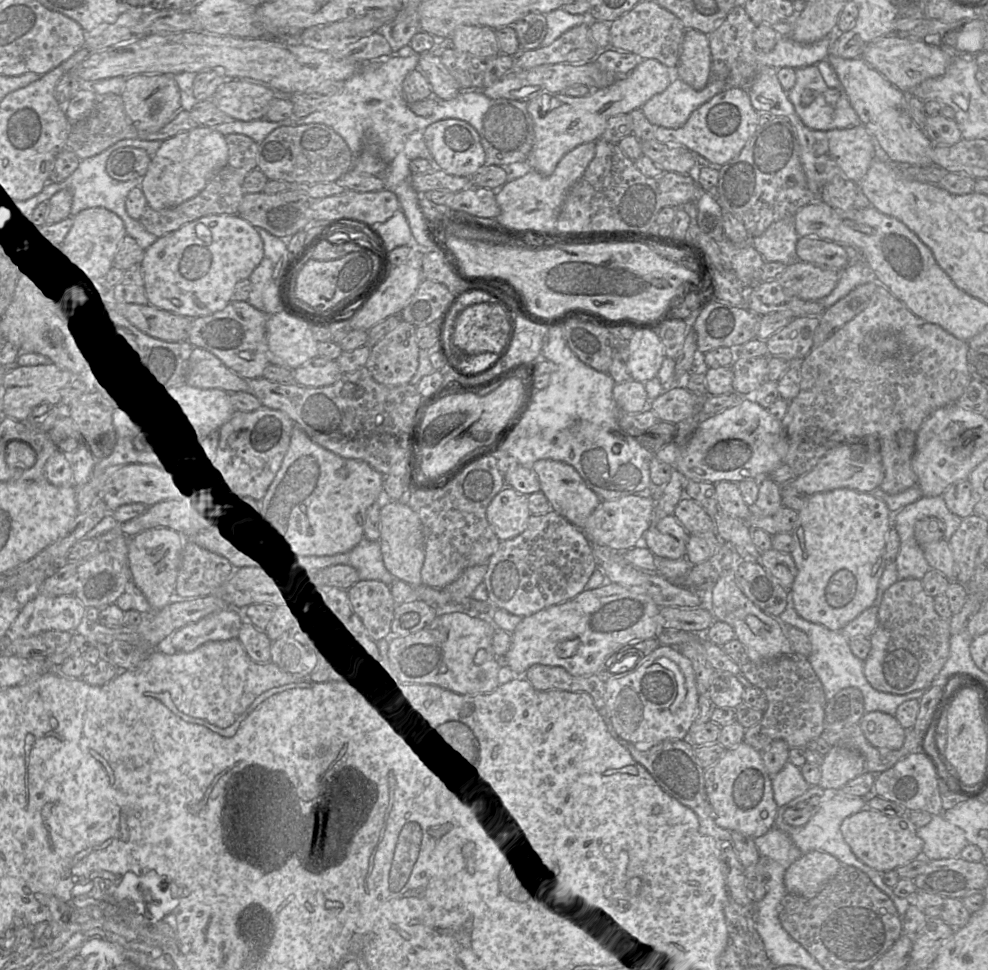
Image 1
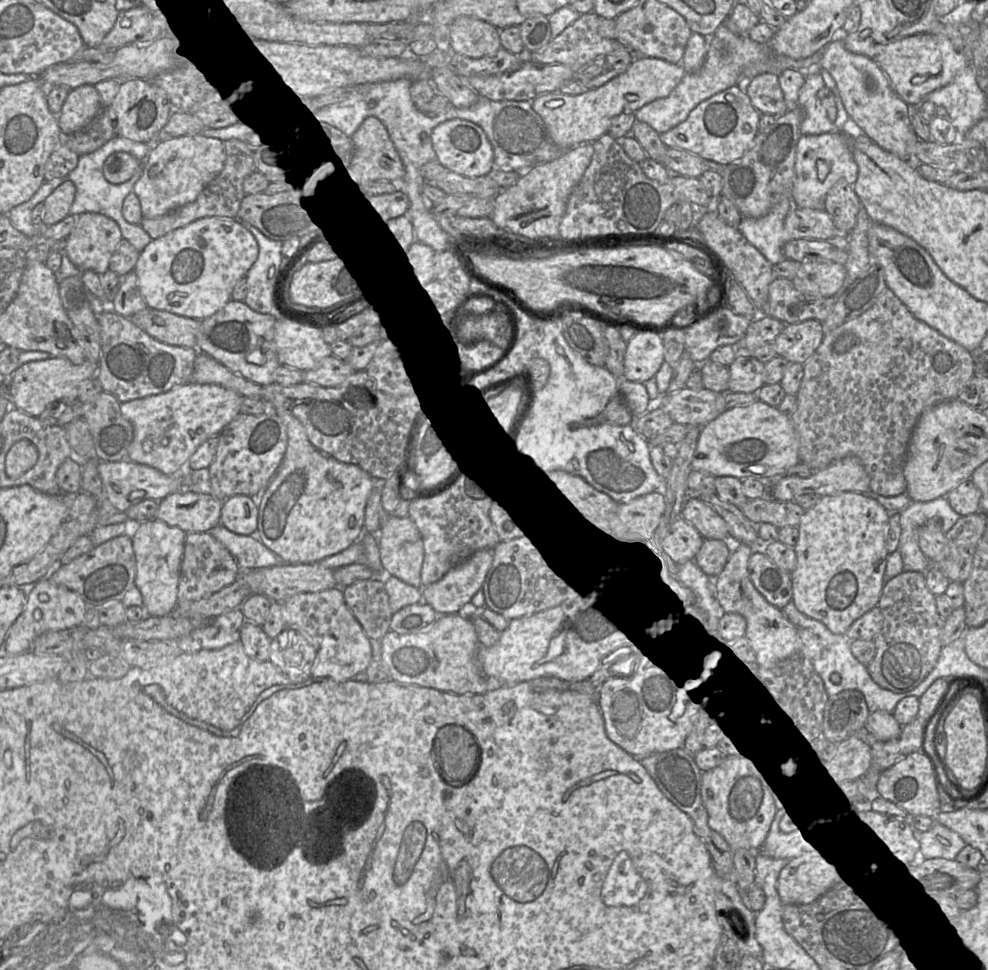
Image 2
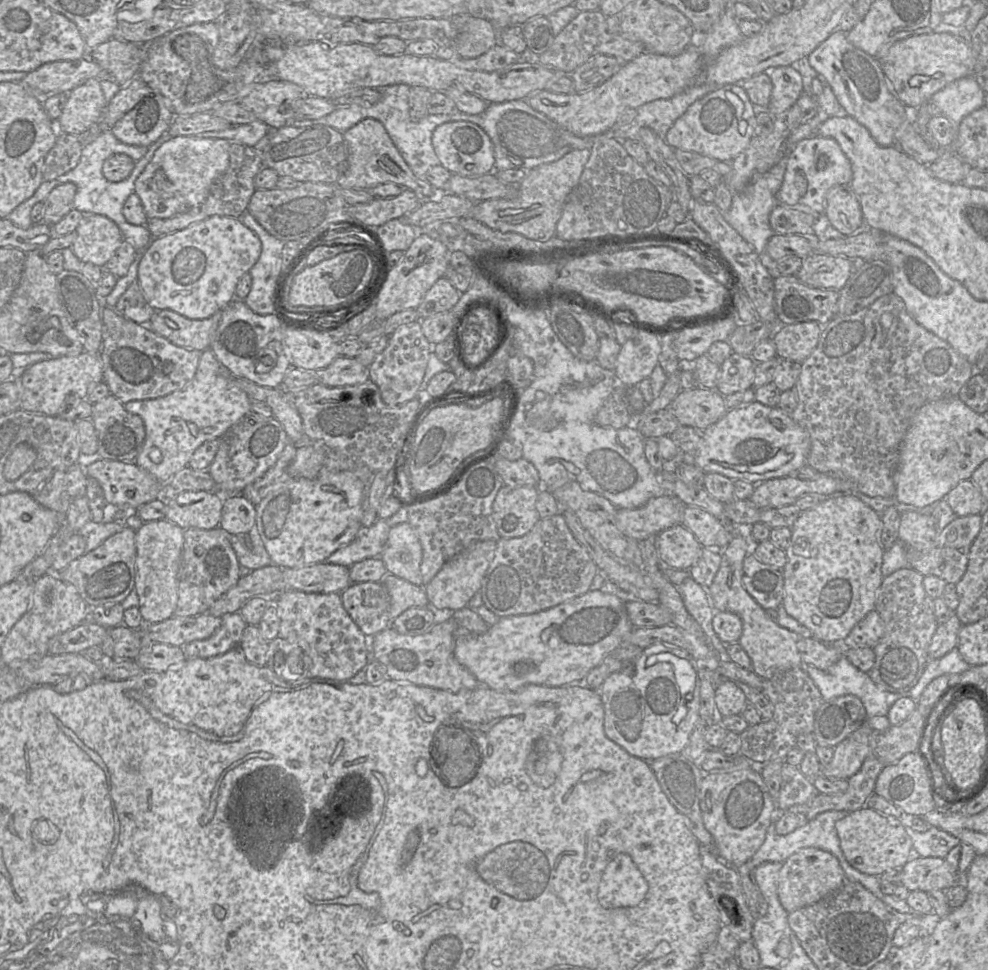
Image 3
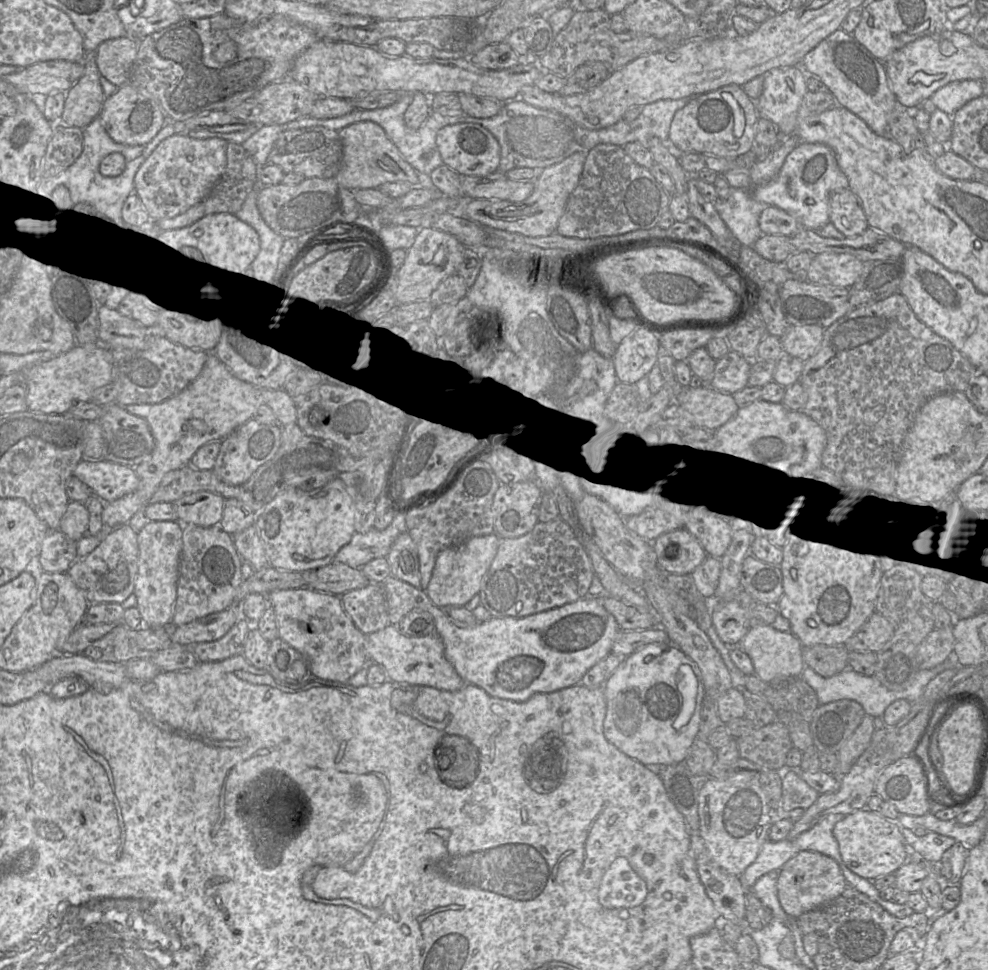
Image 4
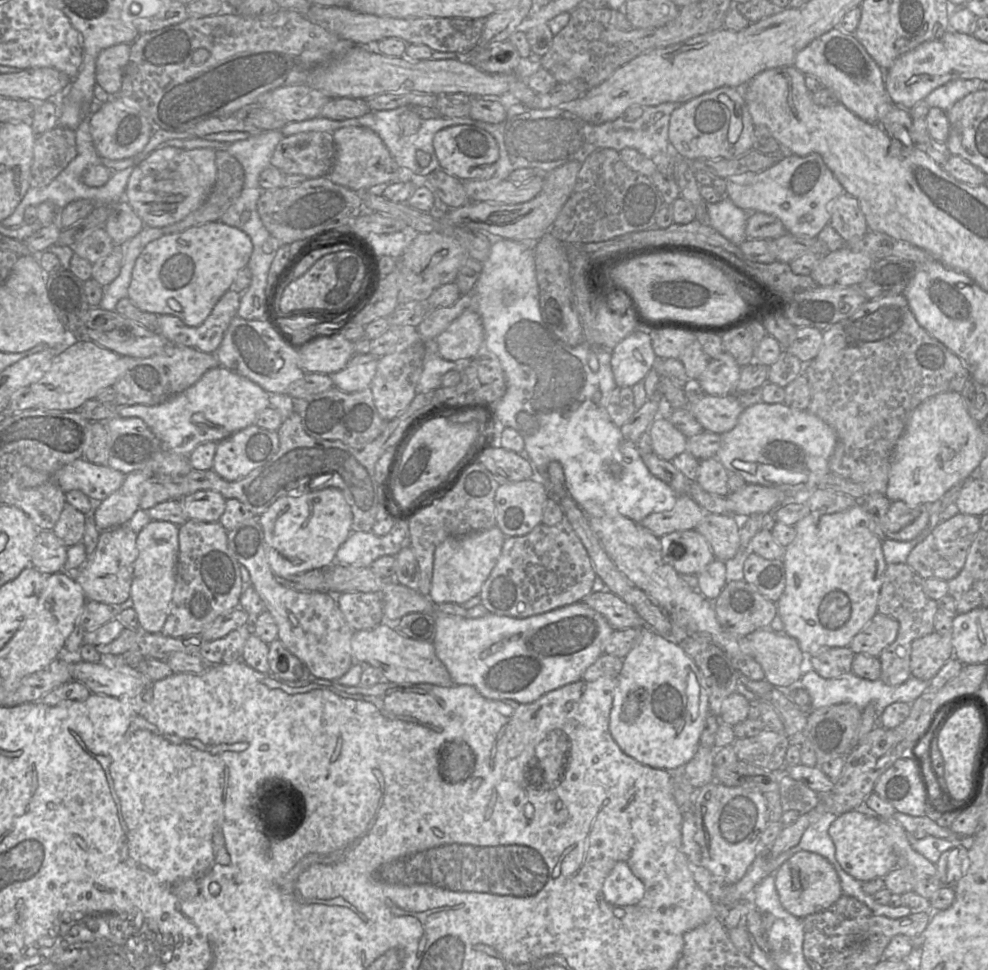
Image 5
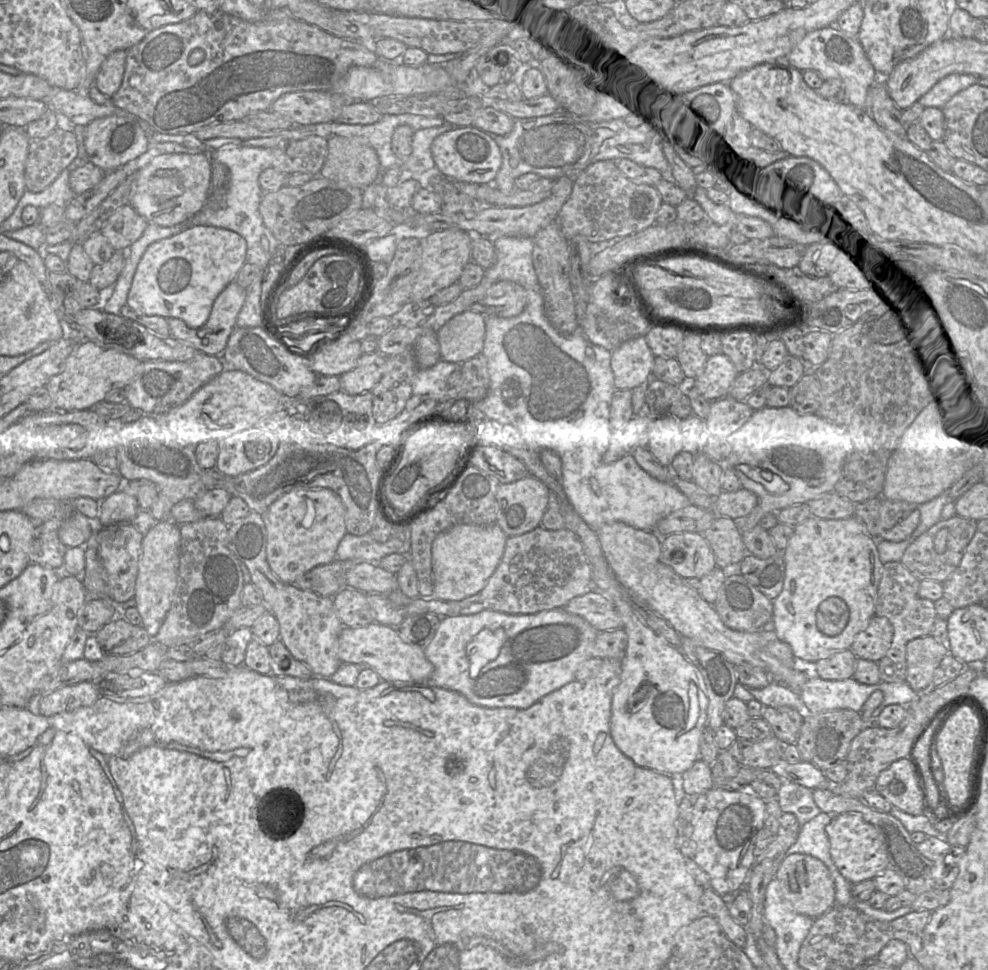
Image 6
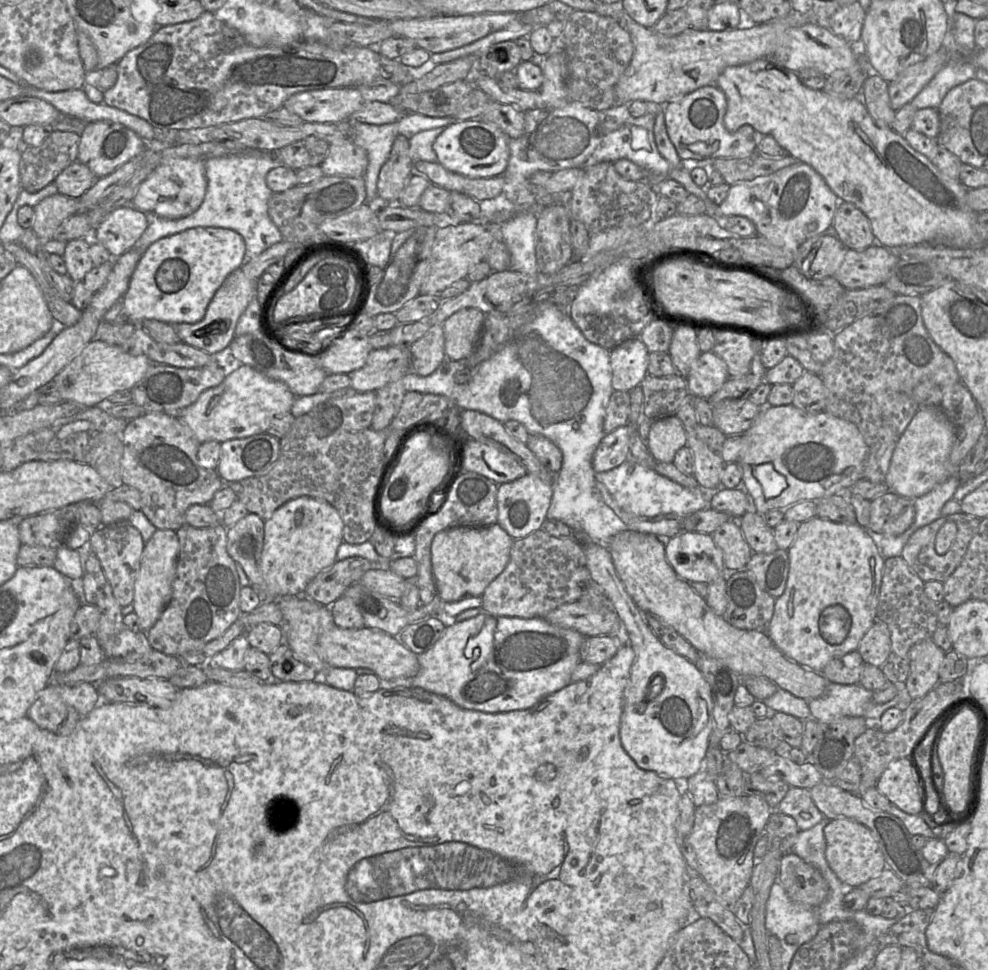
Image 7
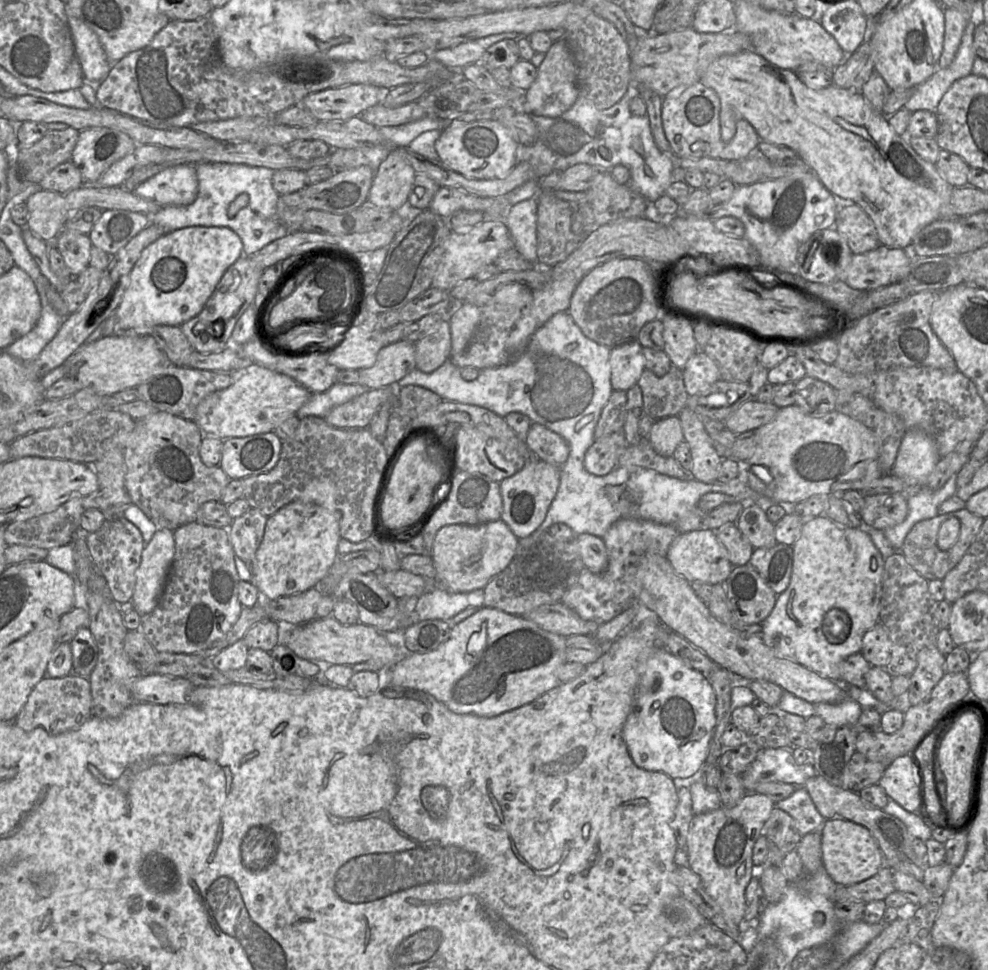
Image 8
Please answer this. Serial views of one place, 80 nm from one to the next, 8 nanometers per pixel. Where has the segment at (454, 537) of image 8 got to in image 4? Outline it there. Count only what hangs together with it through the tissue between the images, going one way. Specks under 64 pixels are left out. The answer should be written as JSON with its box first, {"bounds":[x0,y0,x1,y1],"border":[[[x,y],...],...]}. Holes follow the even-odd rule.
{"bounds":[425,533,500,608],"border":[[[496,533],[476,536],[441,550],[436,558],[431,580],[425,589],[430,600],[439,608],[465,606],[481,589],[481,581],[494,560],[500,537]]]}

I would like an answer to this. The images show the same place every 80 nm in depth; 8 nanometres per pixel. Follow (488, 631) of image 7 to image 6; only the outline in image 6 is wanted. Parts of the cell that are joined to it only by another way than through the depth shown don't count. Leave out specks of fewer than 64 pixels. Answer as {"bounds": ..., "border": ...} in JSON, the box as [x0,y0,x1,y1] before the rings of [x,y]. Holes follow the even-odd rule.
{"bounds":[424,609,598,709],"border":[[[484,609],[474,615],[441,618],[433,640],[424,649],[434,667],[426,683],[458,692],[480,707],[527,709],[575,680],[578,668],[591,658],[598,633],[565,609],[525,615]]]}

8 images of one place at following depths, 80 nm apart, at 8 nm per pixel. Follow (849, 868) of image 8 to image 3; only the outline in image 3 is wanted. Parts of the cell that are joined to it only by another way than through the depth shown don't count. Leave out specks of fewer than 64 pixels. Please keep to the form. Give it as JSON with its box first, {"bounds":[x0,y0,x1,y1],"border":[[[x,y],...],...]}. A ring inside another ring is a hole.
{"bounds":[835,806,913,877],"border":[[[864,806],[849,812],[835,824],[841,850],[848,863],[861,873],[879,877],[893,868],[902,868],[913,856],[913,843],[901,821]]]}

